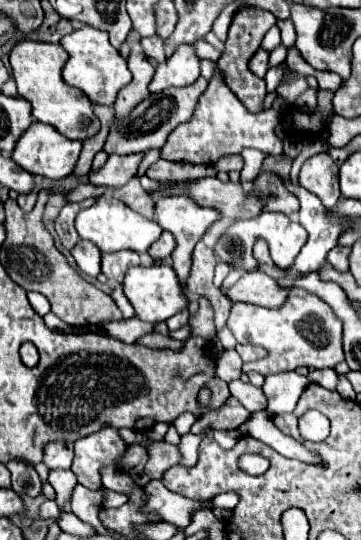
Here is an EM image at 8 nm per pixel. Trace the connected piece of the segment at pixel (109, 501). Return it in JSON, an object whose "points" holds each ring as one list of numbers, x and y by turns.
{"points":[[107,490,105,492,105,500,103,500,103,506,105,508,117,508,117,506,123,506,127,502,127,496,125,494,117,494,113,490]]}

